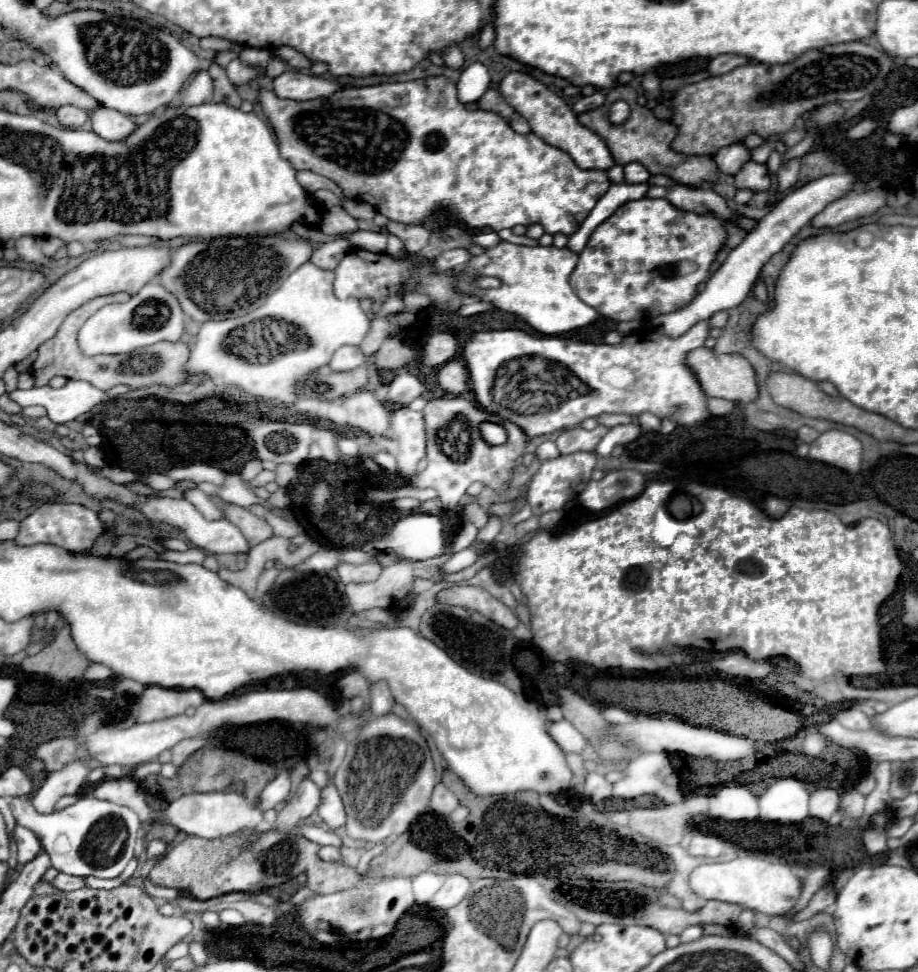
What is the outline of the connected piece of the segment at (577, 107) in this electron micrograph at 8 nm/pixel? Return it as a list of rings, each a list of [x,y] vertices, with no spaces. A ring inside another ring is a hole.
[[[595,91],[593,95],[589,97],[581,97],[575,105],[573,105],[573,111],[575,113],[585,113],[585,111],[591,111],[591,109],[597,109],[599,105],[603,105],[603,93],[601,91]]]

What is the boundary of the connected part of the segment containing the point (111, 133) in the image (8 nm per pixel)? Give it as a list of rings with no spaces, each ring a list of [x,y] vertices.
[[[97,105],[95,109],[91,109],[89,117],[91,117],[93,131],[107,141],[123,141],[137,127],[129,119],[129,115],[123,115],[115,109],[109,109],[109,107],[103,107],[103,105]]]

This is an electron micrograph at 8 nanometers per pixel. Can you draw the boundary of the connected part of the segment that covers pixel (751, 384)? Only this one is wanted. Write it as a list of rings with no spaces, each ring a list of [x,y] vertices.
[[[707,347],[693,349],[687,353],[687,367],[695,373],[695,379],[699,381],[701,389],[709,397],[721,397],[729,399],[733,403],[751,403],[757,399],[757,381],[755,371],[747,359],[741,355],[719,355]]]

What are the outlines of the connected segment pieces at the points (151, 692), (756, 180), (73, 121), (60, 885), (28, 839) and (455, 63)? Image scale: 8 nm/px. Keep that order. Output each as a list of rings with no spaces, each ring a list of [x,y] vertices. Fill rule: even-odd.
[[[149,685],[139,697],[137,723],[163,721],[167,717],[183,715],[187,709],[195,709],[205,701],[199,689],[163,689]]]
[[[749,161],[737,175],[735,175],[737,189],[751,189],[751,191],[769,191],[771,177],[767,165]]]
[[[65,105],[65,107],[57,109],[57,119],[67,129],[79,129],[87,121],[87,113],[83,109],[79,109],[79,107]]]
[[[57,873],[57,877],[51,881],[51,885],[57,887],[57,889],[61,889],[61,891],[73,891],[73,889],[85,887],[83,879],[71,877],[71,875],[67,875],[67,873]]]
[[[15,825],[13,837],[17,841],[17,859],[19,859],[21,865],[25,865],[27,861],[31,861],[39,853],[39,849],[41,849],[39,847],[39,839],[29,829],[25,829],[21,825]]]
[[[457,45],[445,47],[442,51],[442,58],[453,69],[461,69],[464,65],[464,54]]]

